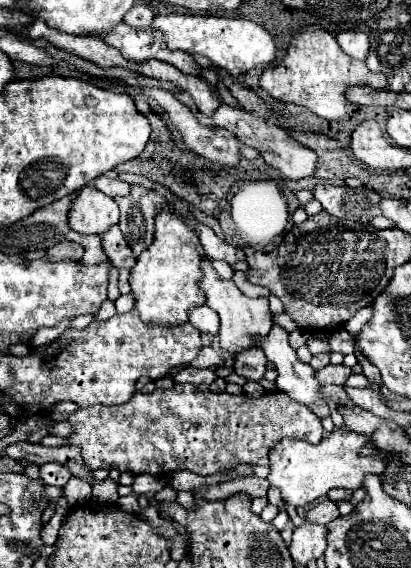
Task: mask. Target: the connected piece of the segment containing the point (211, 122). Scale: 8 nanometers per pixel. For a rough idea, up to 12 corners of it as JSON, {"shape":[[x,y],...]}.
{"shape":[[220,104],[204,126],[226,128],[256,148],[282,178],[316,170],[316,152],[284,128]]}

